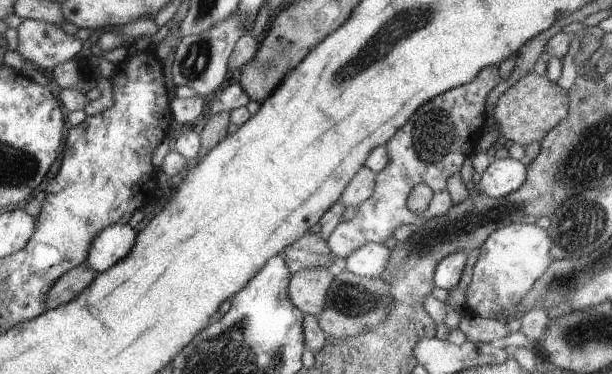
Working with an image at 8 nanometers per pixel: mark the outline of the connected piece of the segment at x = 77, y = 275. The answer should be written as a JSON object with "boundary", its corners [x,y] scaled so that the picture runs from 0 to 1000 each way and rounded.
{"boundary":[[[134,701],[98,735],[72,789],[75,829],[95,821],[95,816],[111,810],[111,805],[121,799],[147,762],[157,733],[157,725],[150,725],[139,701]]]}

